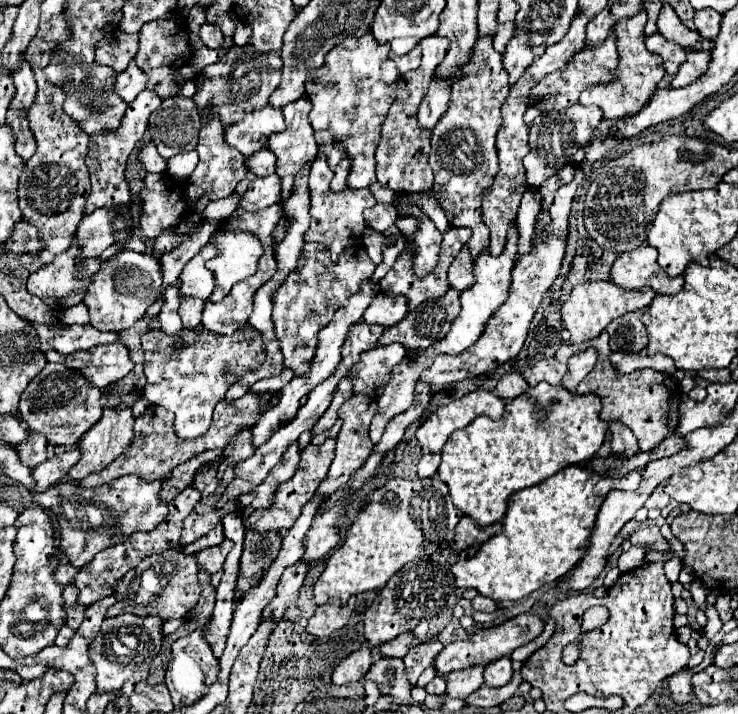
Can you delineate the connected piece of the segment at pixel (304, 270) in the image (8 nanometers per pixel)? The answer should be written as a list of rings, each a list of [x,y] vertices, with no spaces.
[[[304,244],[302,254],[298,258],[298,266],[288,274],[286,282],[274,294],[274,324],[276,336],[280,340],[280,348],[284,354],[284,366],[294,372],[294,376],[302,376],[302,372],[310,372],[310,360],[314,360],[314,352],[318,348],[318,332],[332,320],[334,312],[346,302],[348,296],[358,292],[362,280],[370,278],[376,270],[376,264],[368,258],[362,246],[354,246],[340,256],[338,264],[324,260],[322,270],[310,276],[310,244]]]

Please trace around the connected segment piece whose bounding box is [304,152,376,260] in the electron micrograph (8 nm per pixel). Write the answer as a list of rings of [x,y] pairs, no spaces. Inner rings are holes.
[[[320,152],[310,168],[310,178],[308,178],[308,188],[310,188],[310,216],[312,216],[312,224],[304,234],[306,242],[318,242],[324,244],[330,254],[332,260],[338,260],[338,256],[350,248],[350,244],[354,244],[354,240],[358,242],[362,236],[362,230],[366,226],[362,210],[370,208],[376,204],[372,192],[368,188],[364,190],[352,190],[352,188],[344,188],[342,192],[332,192],[330,190],[330,180],[332,180],[334,172],[328,168],[326,164],[326,156]]]

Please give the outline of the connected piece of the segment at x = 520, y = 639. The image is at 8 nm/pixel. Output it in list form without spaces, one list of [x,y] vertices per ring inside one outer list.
[[[518,614],[516,618],[510,618],[506,620],[504,624],[500,626],[494,626],[494,628],[486,628],[486,630],[478,630],[476,634],[472,634],[468,640],[462,640],[462,642],[452,642],[448,646],[442,648],[442,652],[436,656],[436,670],[438,674],[442,676],[448,676],[450,672],[454,670],[464,670],[464,668],[470,668],[470,666],[486,666],[498,658],[504,658],[504,656],[510,656],[518,646],[524,646],[528,644],[530,640],[534,640],[540,632],[544,630],[544,622],[534,616],[534,614]]]

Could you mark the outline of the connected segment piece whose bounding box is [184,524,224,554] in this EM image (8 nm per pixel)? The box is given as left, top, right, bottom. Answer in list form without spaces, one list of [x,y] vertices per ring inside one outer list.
[[[216,524],[216,526],[214,526],[208,534],[204,534],[200,540],[196,540],[196,542],[184,546],[184,552],[186,552],[186,554],[194,554],[194,552],[200,552],[200,550],[204,550],[204,548],[218,546],[218,544],[222,544],[222,540],[224,540],[222,524]]]

